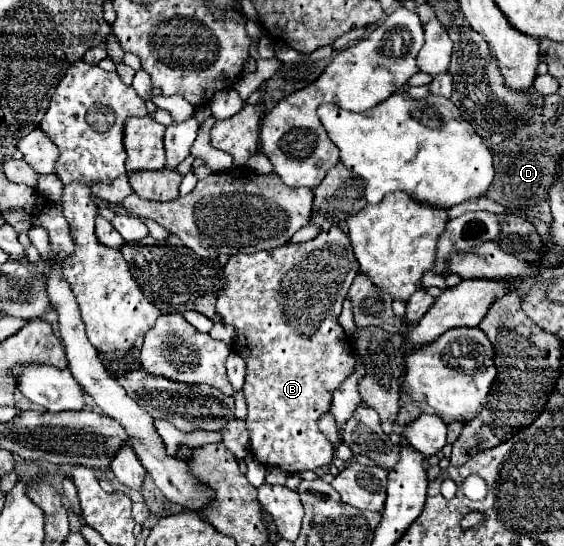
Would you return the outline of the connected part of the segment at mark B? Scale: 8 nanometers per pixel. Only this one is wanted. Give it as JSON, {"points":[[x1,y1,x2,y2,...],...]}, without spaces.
{"points":[[331,226,329,230,323,230,319,232,317,238,309,240,309,242,303,242,303,244,285,244,285,246,279,246,279,248,273,248,273,250,261,250,261,252,255,252,255,254,237,254,237,256,231,256,229,262,225,264,223,268,223,274,227,278,227,284,223,288,223,292,219,294,219,300,217,300,217,312,223,316,223,320,231,326,235,326,237,330,237,342,235,342,235,352,245,360,247,364,247,378,245,378,245,398,247,398,247,408,249,408,249,414,247,414,247,430,249,430,249,438,251,438,251,452,255,454,255,458,261,462,261,464,269,464,269,466,279,466,283,468,285,472,293,474,293,472,303,472,303,470,315,470,319,466,325,466,333,460,333,446,329,444,329,440,319,432,317,428,317,420,321,414,325,414,331,406,331,396,335,392,335,388,351,374,353,370,353,364,355,364,355,354,351,350,351,344,339,324,339,314,341,314,341,304,347,296,347,290,353,282,353,278,359,274,359,262,355,258,355,252,351,248,351,240,349,240,349,234,343,232,341,228,337,226]]}

